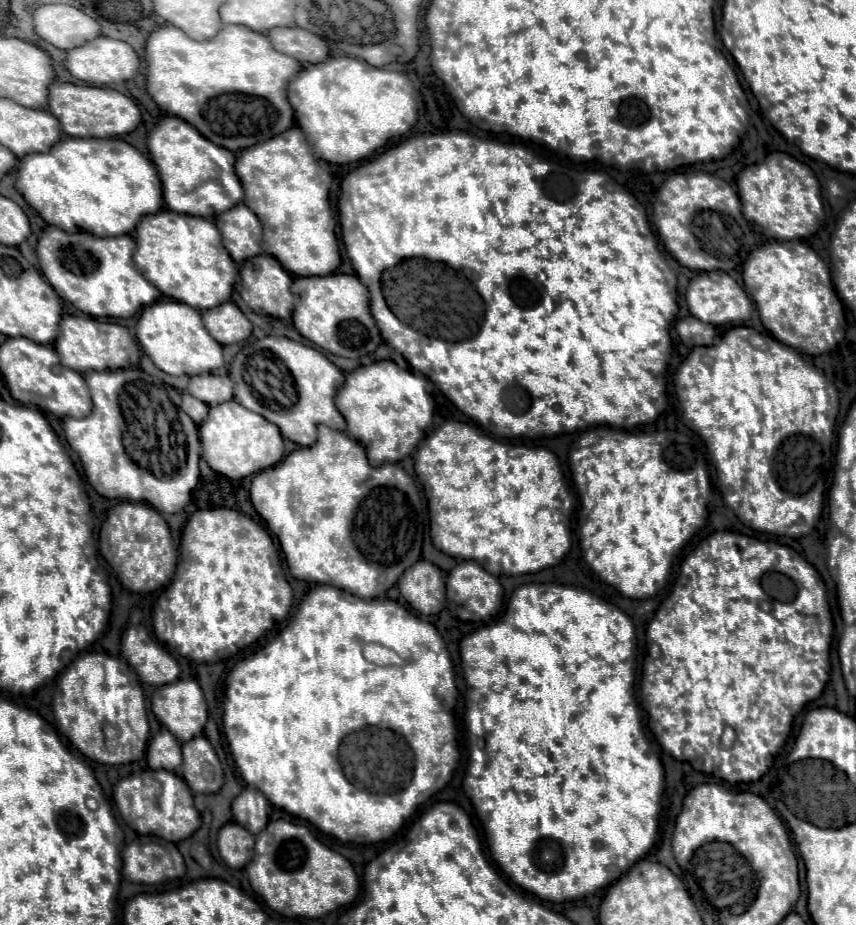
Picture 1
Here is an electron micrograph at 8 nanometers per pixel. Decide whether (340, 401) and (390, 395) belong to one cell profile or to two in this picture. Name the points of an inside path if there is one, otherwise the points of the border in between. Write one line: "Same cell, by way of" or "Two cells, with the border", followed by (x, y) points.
Same cell, by way of (362, 394)

